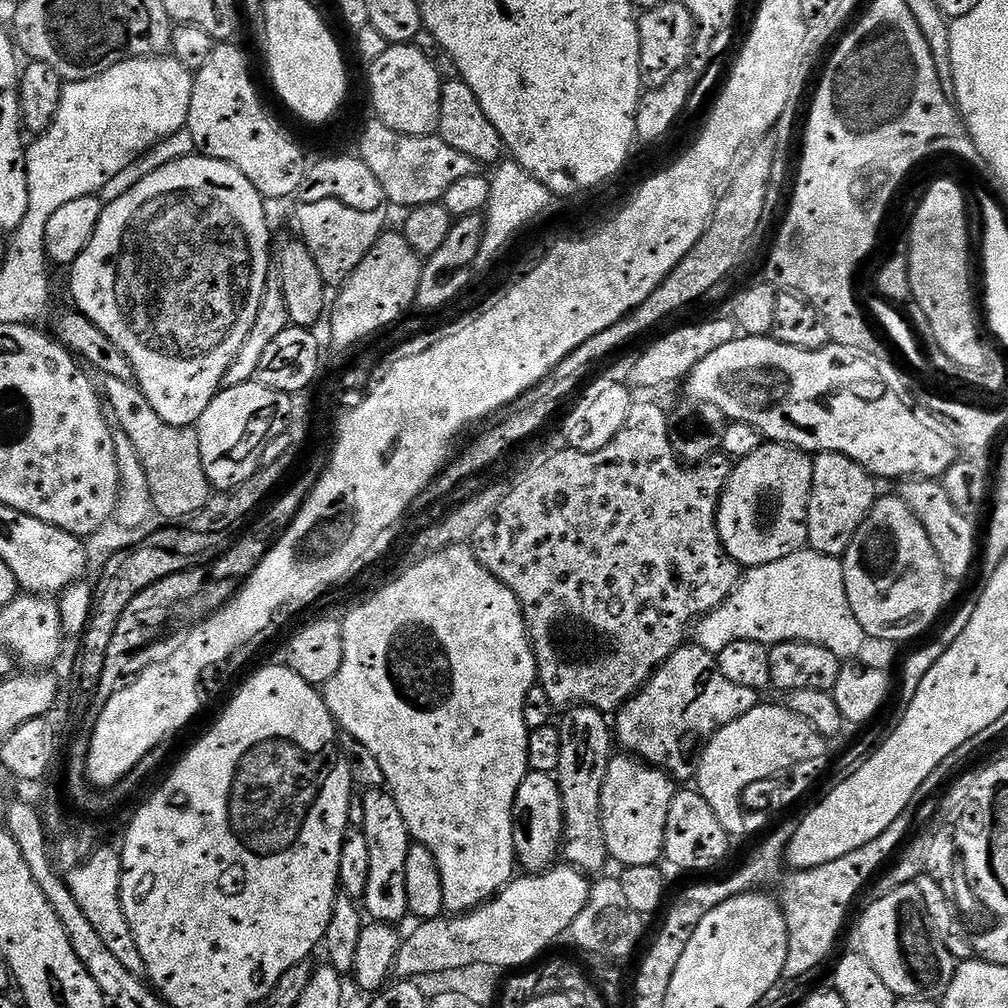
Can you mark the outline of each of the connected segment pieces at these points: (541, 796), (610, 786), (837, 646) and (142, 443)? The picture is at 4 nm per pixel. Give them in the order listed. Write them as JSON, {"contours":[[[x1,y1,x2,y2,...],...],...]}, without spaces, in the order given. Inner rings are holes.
{"contours":[[[530,770,524,776,512,804,512,833,517,861,525,871,535,874,555,861,554,856,559,853,563,841,564,807,560,785,553,775]],[[616,754,609,759,602,782,600,817,602,818,602,834,606,838,608,855,613,861,617,860,624,868,661,863,667,816,675,793,676,786,673,779,667,773,652,767,651,764,646,764,643,760,633,758,628,754]],[[811,550,747,569,735,590,713,612,699,617,695,628,695,647,713,654,739,640,769,646,801,640,826,646,830,654,841,658,856,658,866,643,862,626,850,610,850,598,846,598,843,563,835,556]],[[104,376,102,382,102,396,110,409,115,427,128,435,134,450,138,452,138,458,142,460,153,513,157,517,165,516,168,519,165,521,177,522,203,509,210,499,210,485,202,470,195,431,162,422,162,418,154,414,154,406,146,402,135,383,122,382,109,376]]]}

